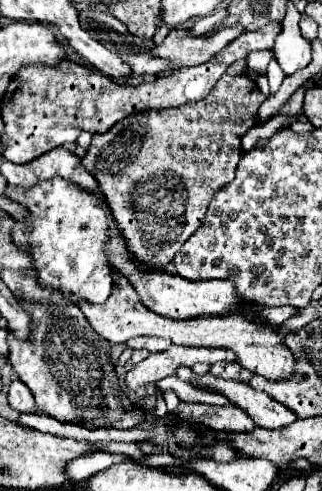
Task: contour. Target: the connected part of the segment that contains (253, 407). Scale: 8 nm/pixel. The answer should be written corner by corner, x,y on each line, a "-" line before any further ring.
207,373
207,375
193,375
191,385
209,385
217,389
221,395
229,397
235,405
245,409
259,427
279,429
283,425
291,425
293,421
297,421
297,415
289,407
273,401
261,391
251,389
247,383
217,379

